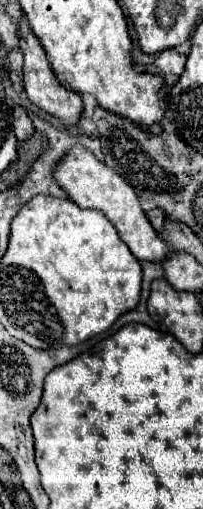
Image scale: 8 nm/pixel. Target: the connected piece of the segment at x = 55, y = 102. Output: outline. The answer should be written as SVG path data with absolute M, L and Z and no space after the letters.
M21 22L19 24L19 36L21 36L21 50L25 54L25 64L23 64L23 82L25 82L25 92L29 96L29 100L39 106L43 112L55 116L57 120L61 120L63 126L77 126L83 114L83 100L81 94L75 90L65 88L63 84L59 84L47 56L45 56L45 48L39 44L37 36L31 32L31 28Z

